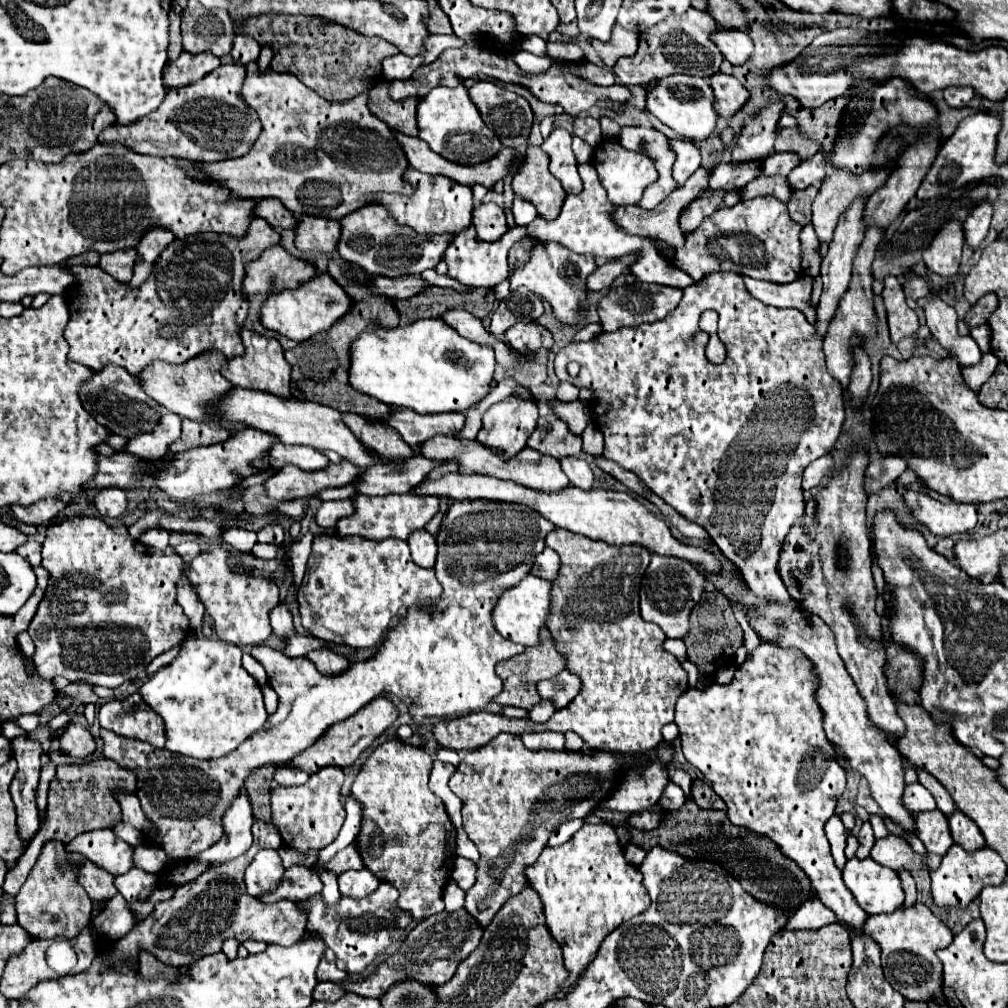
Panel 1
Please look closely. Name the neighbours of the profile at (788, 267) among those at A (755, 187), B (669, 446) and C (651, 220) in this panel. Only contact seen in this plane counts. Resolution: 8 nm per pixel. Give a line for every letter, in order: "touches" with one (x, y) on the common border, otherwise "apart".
A: touches (767, 195)
B: touches (721, 271)
C: touches (683, 244)

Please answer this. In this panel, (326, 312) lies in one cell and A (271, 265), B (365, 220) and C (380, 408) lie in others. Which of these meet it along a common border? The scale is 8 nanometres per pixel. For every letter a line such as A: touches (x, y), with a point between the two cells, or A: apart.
A: touches (292, 288)
B: apart
C: touches (341, 316)

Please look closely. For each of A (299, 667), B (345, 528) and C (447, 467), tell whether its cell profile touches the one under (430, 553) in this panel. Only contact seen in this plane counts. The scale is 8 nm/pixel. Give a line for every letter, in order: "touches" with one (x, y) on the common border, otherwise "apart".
A: touches (437, 550)
B: touches (414, 530)
C: apart

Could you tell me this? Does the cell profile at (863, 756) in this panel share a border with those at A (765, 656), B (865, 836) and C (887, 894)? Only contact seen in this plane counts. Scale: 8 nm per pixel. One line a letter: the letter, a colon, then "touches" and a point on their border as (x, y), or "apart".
A: touches (816, 686)
B: apart
C: apart

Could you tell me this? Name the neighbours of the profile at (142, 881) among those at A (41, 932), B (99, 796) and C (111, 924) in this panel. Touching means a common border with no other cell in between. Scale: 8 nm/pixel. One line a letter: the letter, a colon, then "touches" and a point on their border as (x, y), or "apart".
A: apart
B: apart
C: touches (123, 897)

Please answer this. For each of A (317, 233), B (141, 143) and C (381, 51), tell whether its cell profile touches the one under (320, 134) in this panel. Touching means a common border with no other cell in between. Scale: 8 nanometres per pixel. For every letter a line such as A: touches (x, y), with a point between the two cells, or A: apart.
A: touches (319, 215)
B: touches (257, 117)
C: touches (314, 90)

